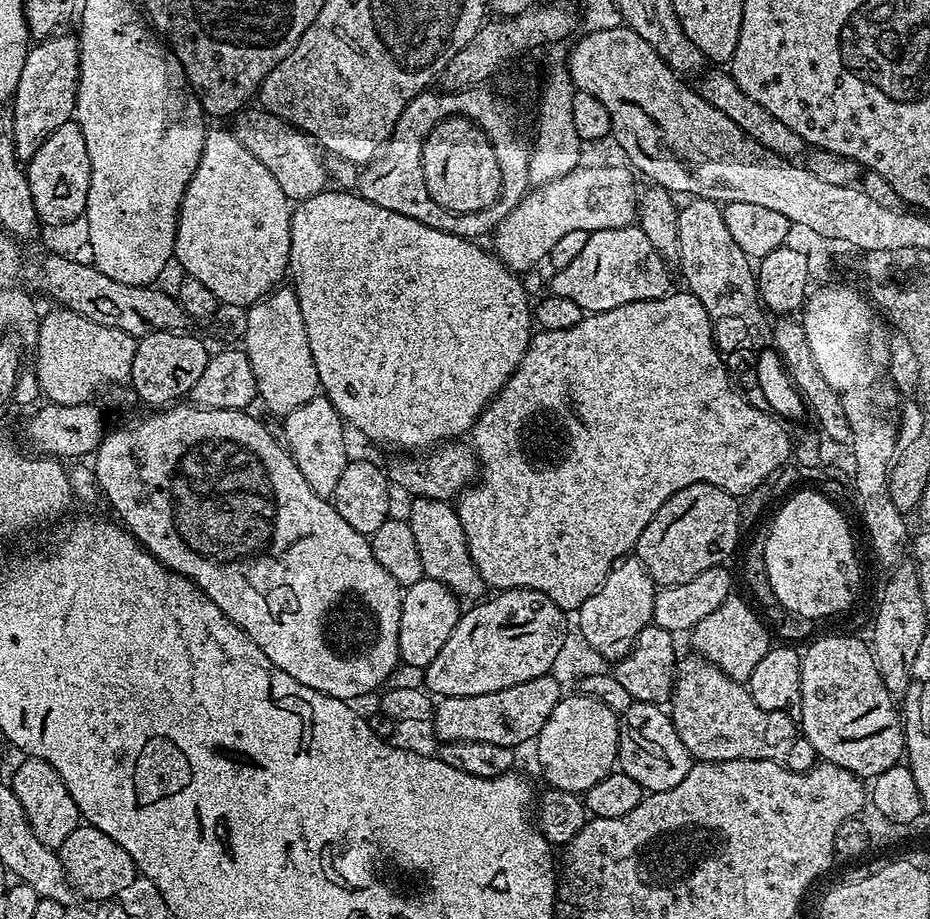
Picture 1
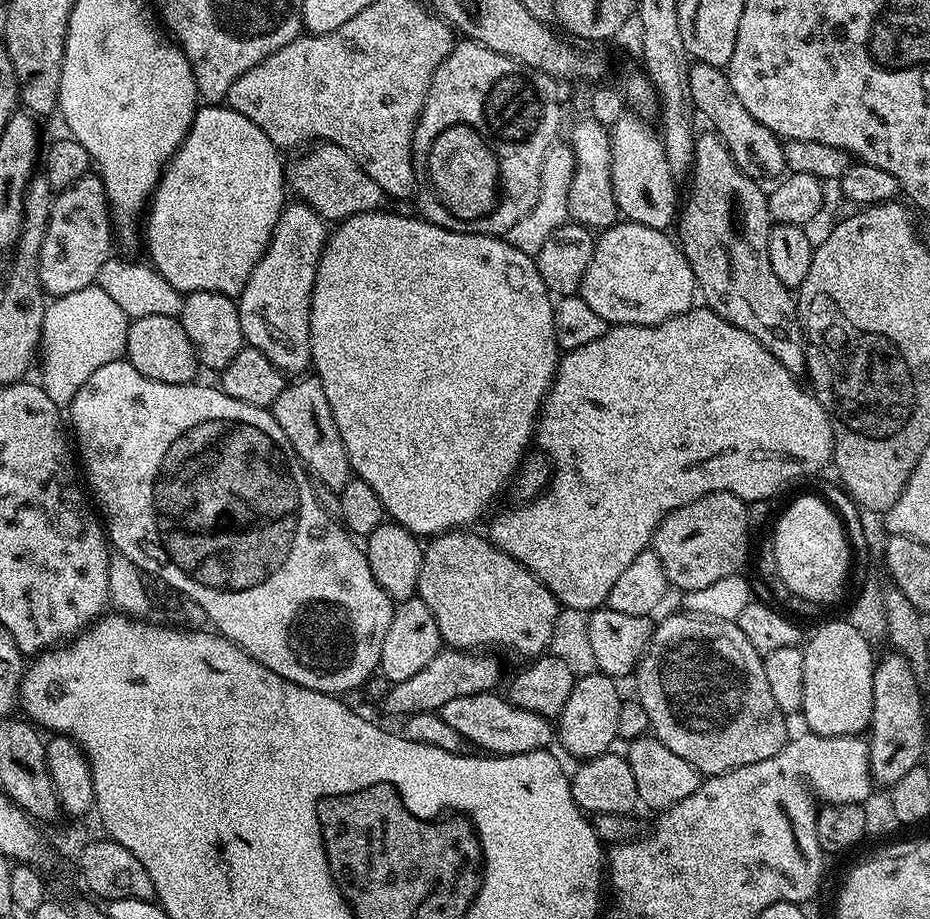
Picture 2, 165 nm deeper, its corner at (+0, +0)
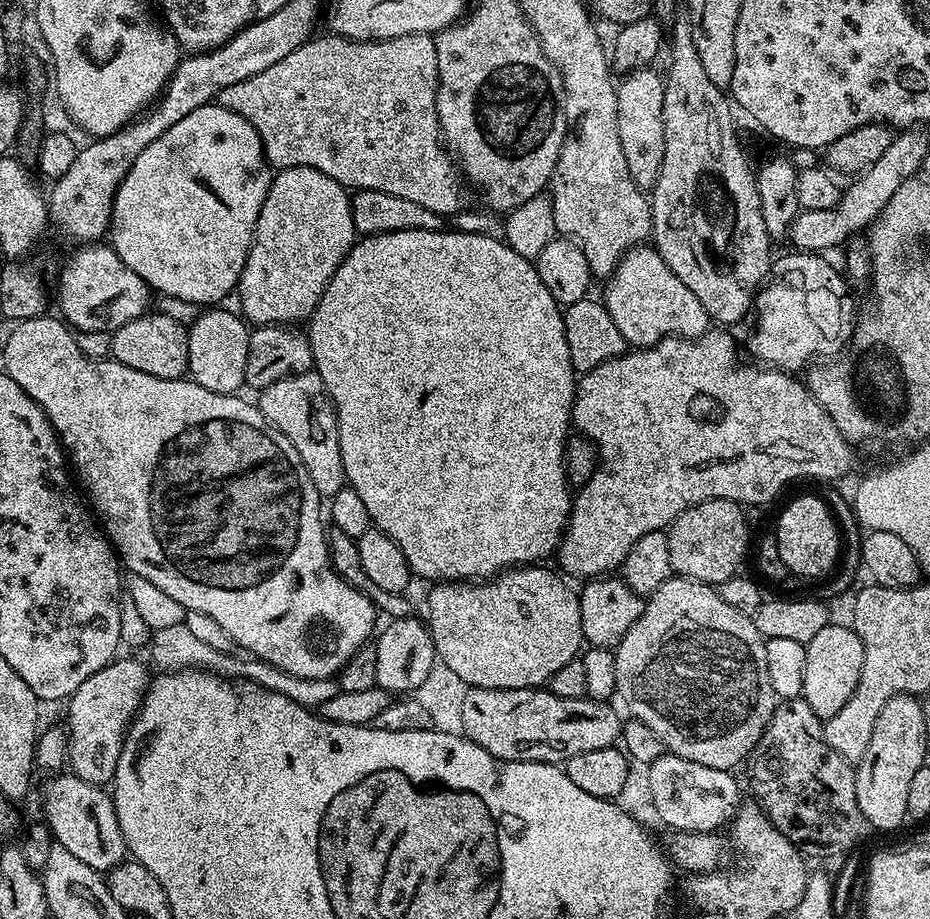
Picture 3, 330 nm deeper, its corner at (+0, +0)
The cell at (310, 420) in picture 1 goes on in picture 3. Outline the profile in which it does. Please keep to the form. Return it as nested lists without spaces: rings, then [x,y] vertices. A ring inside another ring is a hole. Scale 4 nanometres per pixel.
[[[313,370],[297,376],[287,376],[263,388],[259,396],[260,413],[277,430],[286,434],[286,438],[290,438],[290,446],[298,450],[298,458],[302,458],[310,474],[310,482],[314,482],[321,497],[331,498],[334,494],[338,494],[338,490],[346,487],[342,450],[338,442],[336,408],[328,397],[328,391],[319,374]]]

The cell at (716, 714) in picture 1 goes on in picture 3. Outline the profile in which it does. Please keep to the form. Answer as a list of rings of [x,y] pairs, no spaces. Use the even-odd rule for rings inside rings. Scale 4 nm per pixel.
[[[671,575],[658,590],[654,590],[647,597],[642,614],[630,630],[620,639],[614,651],[616,654],[616,692],[624,699],[625,706],[630,710],[629,715],[646,723],[654,731],[665,749],[673,756],[686,758],[687,761],[701,763],[702,766],[711,766],[714,769],[733,771],[751,755],[754,746],[761,740],[764,728],[773,716],[773,711],[778,703],[774,694],[774,686],[770,686],[770,677],[766,675],[766,650],[764,649],[765,637],[756,629],[756,621],[751,616],[734,610],[720,597],[719,591],[713,585],[703,584],[697,580],[687,580],[684,576]]]

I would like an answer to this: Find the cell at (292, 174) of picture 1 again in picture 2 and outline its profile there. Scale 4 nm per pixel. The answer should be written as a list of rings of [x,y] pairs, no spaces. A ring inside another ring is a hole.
[[[316,142],[308,150],[305,156],[300,156],[293,164],[287,165],[286,184],[291,191],[293,188],[300,195],[297,197],[310,205],[325,222],[339,222],[354,214],[374,212],[383,205],[380,203],[385,203],[386,197],[378,182],[374,182],[374,178],[370,178],[370,174],[366,174],[366,170],[358,166],[354,157],[346,150],[342,150],[342,146]]]

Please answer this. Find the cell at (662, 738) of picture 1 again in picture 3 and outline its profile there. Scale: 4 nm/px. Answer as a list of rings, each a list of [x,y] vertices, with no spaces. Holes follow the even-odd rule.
[[[671,754],[659,756],[647,765],[648,796],[656,816],[665,829],[674,832],[720,832],[731,825],[741,806],[740,784],[733,773],[726,769],[714,769],[701,763],[687,761]]]

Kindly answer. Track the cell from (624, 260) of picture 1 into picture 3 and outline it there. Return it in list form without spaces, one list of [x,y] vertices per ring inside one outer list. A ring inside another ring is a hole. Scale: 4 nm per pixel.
[[[655,247],[631,248],[620,260],[620,264],[607,277],[608,289],[602,295],[605,310],[614,318],[614,326],[622,338],[633,349],[653,348],[667,336],[699,338],[709,331],[710,317],[706,306],[698,302],[695,294],[666,266],[666,262],[656,252]]]

